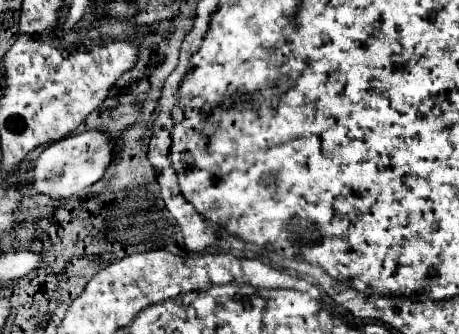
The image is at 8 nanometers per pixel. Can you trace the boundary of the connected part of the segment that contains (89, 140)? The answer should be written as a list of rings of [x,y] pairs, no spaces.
[[[86,130],[82,134],[72,134],[60,142],[50,144],[34,164],[32,188],[36,192],[48,194],[50,198],[66,198],[72,194],[82,194],[88,186],[92,186],[104,176],[106,168],[112,162],[114,146],[116,142],[112,134],[106,130]]]

